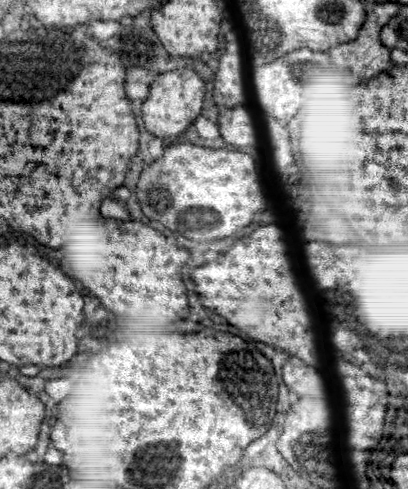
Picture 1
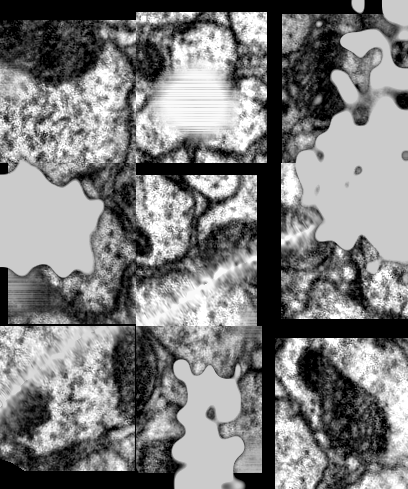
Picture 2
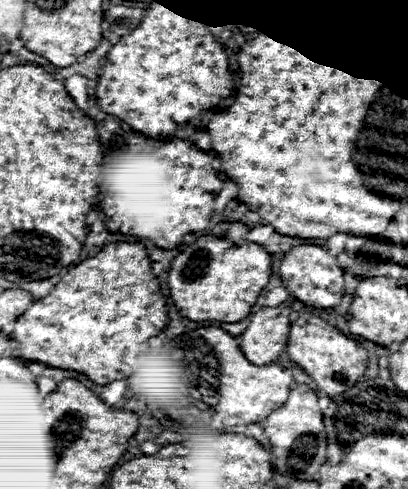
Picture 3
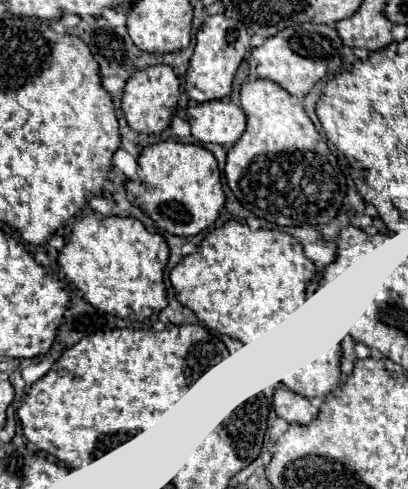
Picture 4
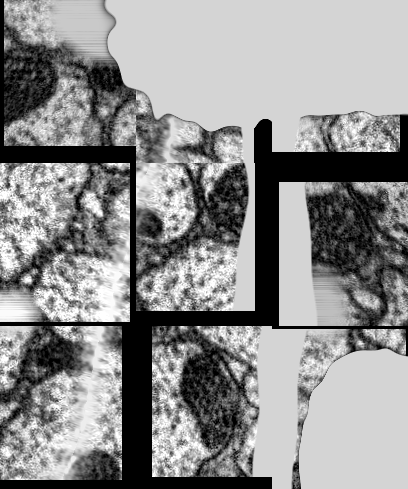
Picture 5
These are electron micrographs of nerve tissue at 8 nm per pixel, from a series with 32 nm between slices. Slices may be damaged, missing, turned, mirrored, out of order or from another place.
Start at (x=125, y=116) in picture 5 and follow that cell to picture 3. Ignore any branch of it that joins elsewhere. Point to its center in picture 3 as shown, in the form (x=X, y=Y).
(x=310, y=273)

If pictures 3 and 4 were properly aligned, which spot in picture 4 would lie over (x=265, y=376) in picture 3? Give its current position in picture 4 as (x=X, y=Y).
(x=251, y=107)

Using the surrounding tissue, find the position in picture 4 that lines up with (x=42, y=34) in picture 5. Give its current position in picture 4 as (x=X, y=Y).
(x=35, y=3)

